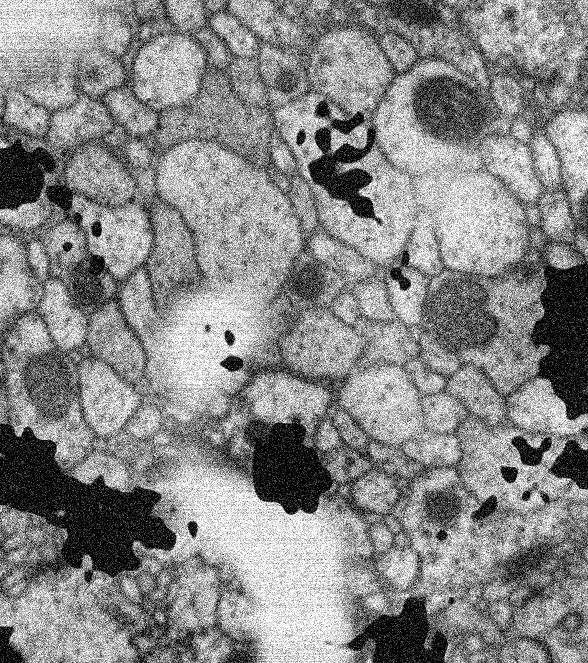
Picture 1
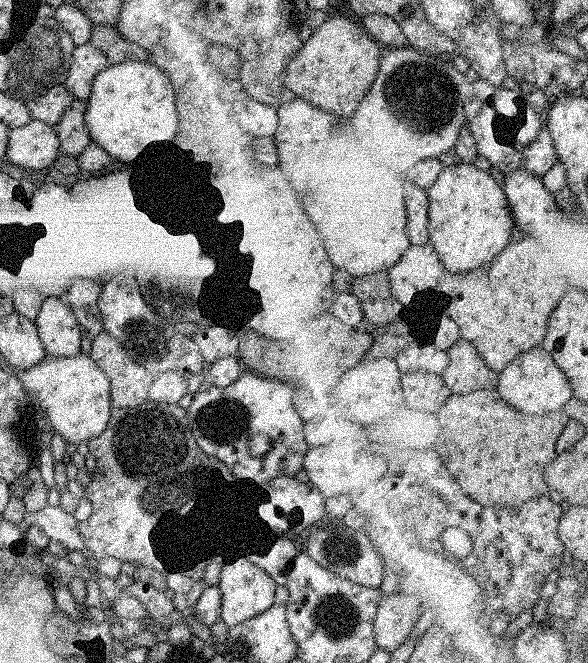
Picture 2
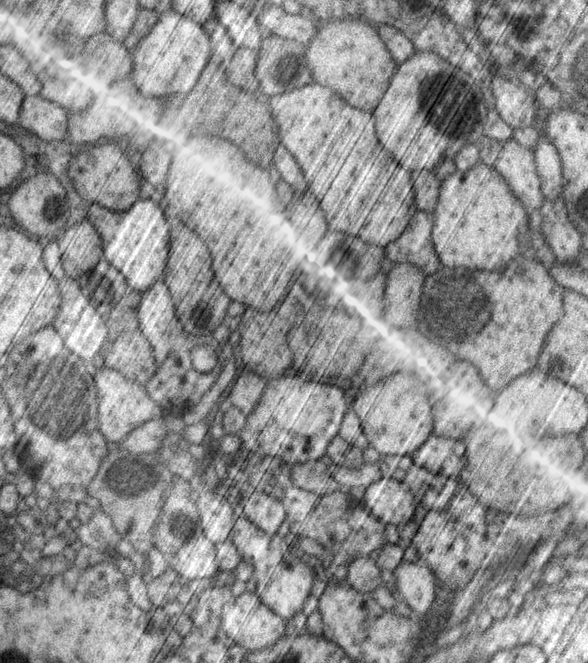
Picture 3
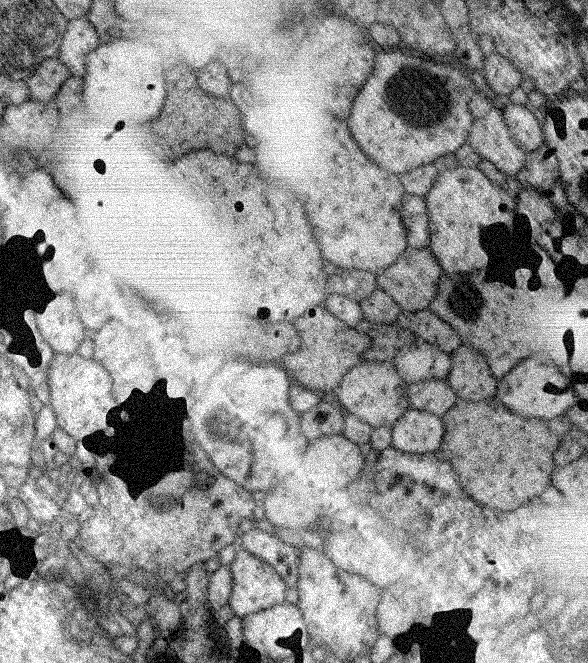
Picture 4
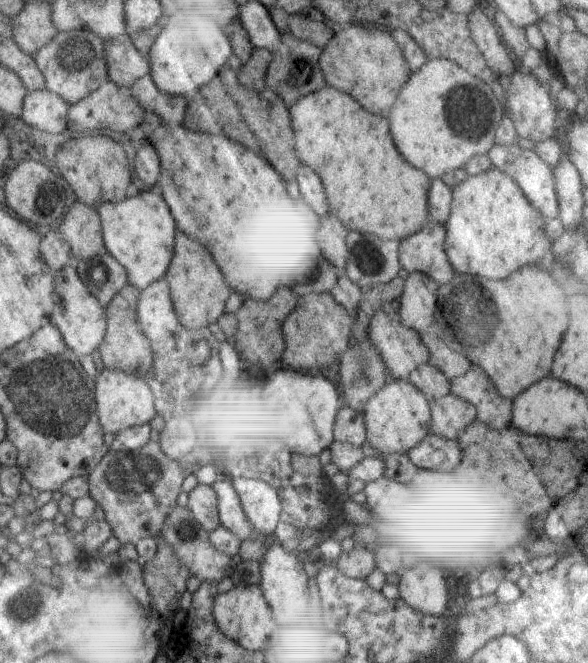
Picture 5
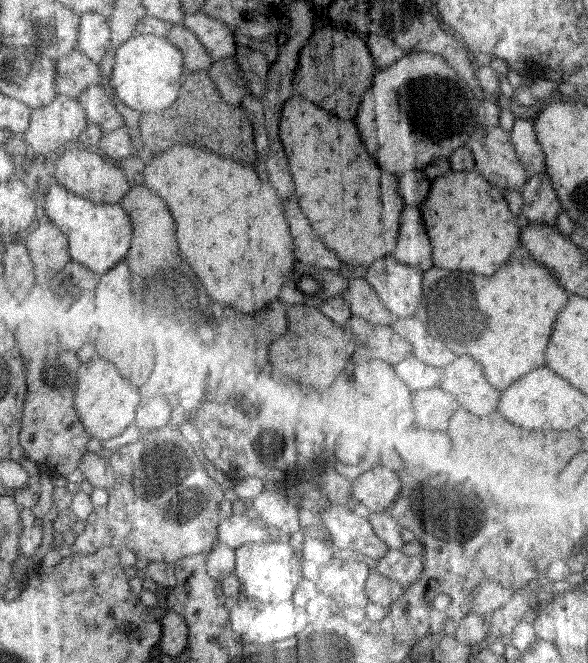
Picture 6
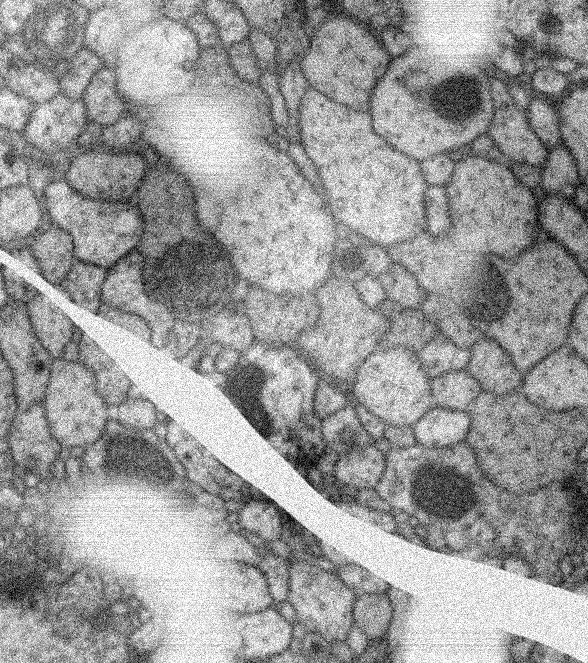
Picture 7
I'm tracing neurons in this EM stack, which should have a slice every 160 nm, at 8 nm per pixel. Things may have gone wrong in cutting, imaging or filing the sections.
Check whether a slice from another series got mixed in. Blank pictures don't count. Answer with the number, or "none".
none

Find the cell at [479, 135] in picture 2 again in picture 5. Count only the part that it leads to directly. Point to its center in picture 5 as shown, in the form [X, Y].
[534, 176]

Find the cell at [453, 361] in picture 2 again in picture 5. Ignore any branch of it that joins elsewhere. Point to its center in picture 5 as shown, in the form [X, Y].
[476, 386]

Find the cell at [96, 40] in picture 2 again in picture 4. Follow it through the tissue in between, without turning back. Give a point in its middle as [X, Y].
[102, 15]

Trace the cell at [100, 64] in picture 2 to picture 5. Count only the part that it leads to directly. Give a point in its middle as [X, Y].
[144, 9]

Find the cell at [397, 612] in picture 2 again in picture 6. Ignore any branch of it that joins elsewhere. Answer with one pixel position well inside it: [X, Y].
[378, 589]

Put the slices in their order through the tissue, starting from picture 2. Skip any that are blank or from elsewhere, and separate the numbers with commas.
2, 4, 7, 6, 1, 3, 5

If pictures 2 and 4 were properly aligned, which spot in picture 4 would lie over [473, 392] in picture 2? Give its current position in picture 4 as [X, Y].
[471, 395]

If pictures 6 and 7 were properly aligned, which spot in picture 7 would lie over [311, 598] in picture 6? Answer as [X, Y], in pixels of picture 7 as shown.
[292, 610]

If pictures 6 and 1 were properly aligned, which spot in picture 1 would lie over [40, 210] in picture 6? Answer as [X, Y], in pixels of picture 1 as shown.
[50, 213]

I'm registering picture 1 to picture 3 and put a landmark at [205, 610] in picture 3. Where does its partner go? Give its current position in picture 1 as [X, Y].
[197, 604]

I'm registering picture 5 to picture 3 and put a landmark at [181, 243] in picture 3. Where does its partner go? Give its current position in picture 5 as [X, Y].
[173, 237]

